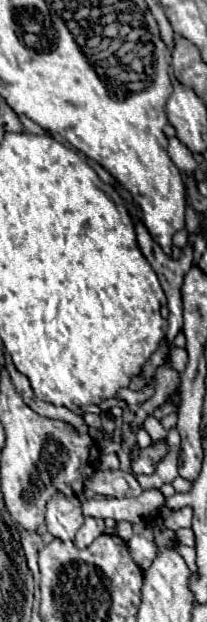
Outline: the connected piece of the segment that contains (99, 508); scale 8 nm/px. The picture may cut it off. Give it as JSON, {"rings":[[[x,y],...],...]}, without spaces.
{"rings":[[[151,488],[145,490],[137,498],[105,498],[105,500],[85,500],[83,514],[93,518],[113,518],[113,520],[127,520],[131,524],[143,522],[155,508],[165,504],[165,496],[161,490]]]}

